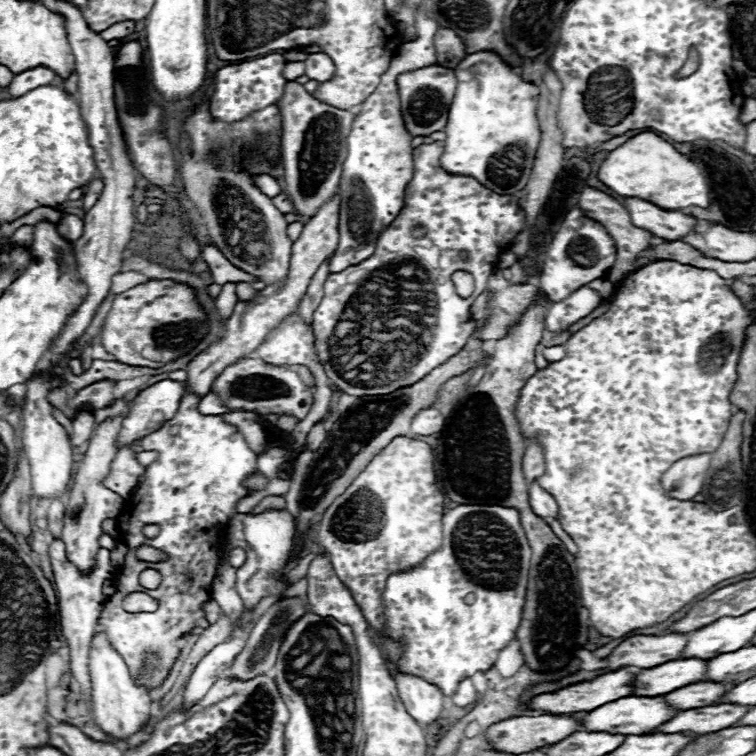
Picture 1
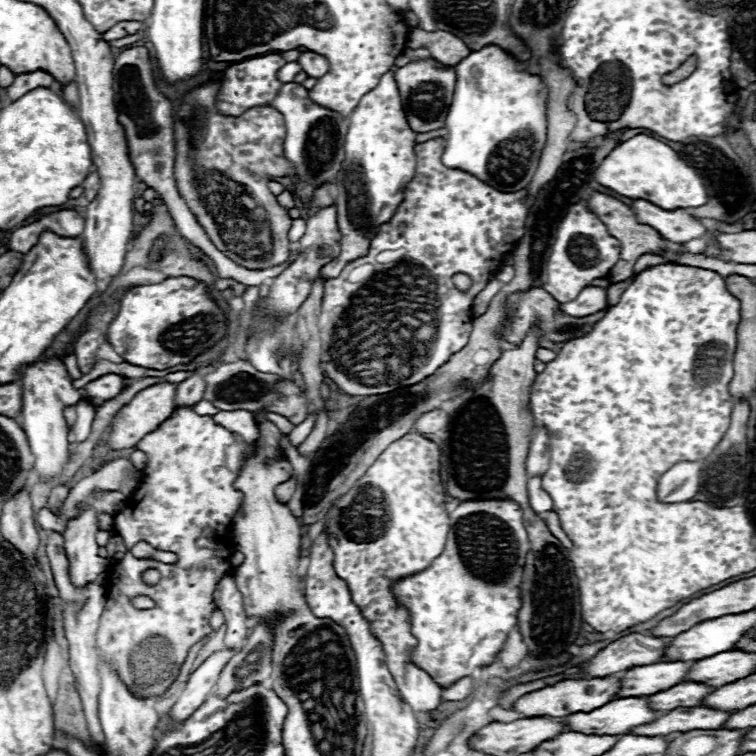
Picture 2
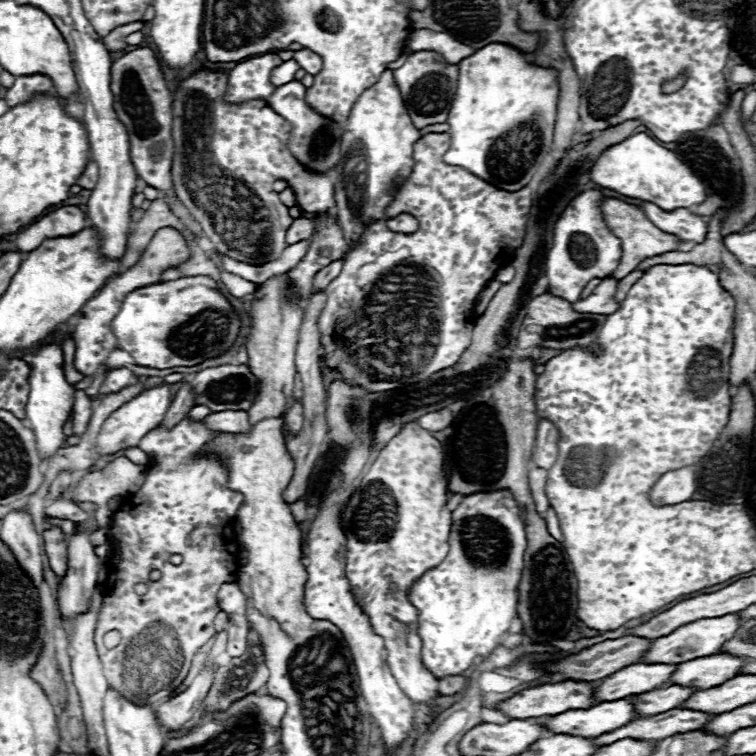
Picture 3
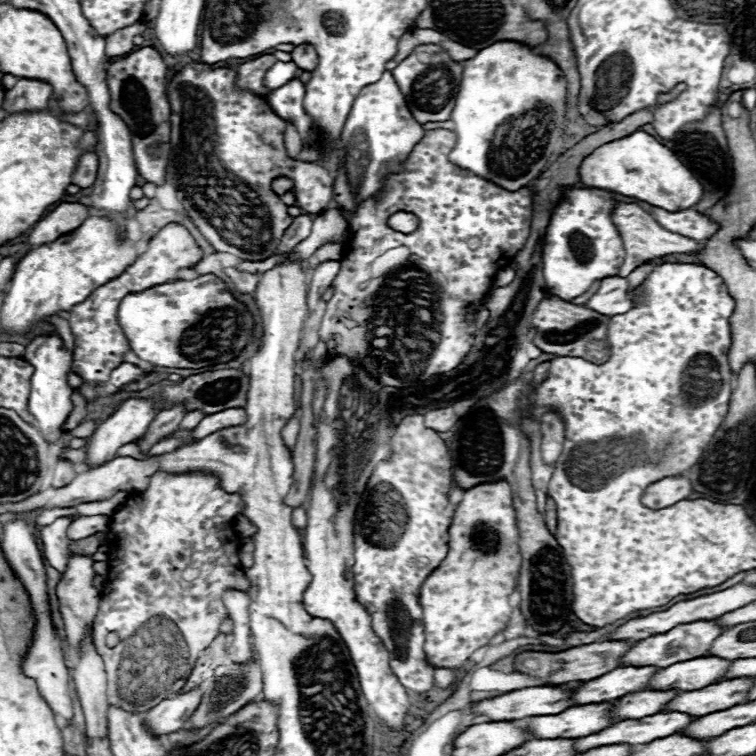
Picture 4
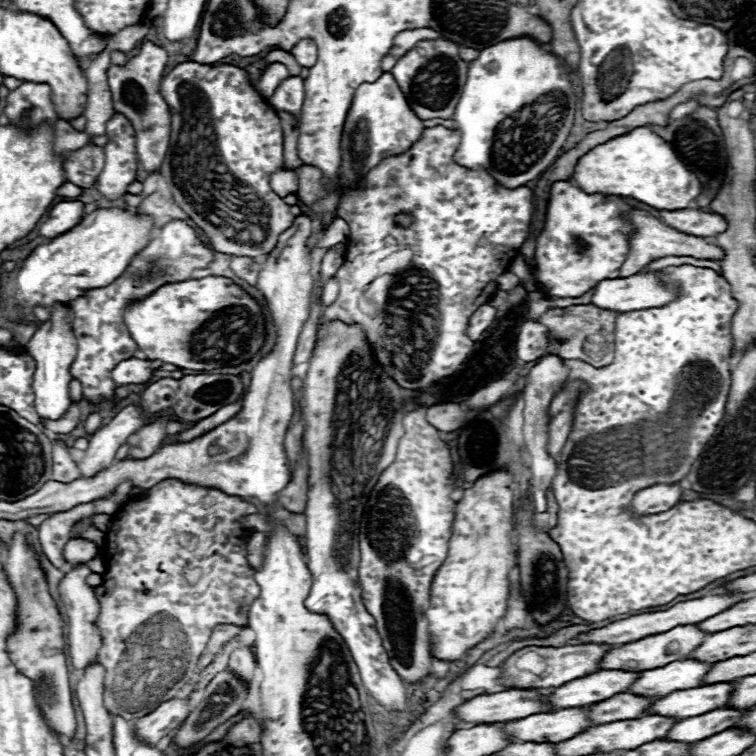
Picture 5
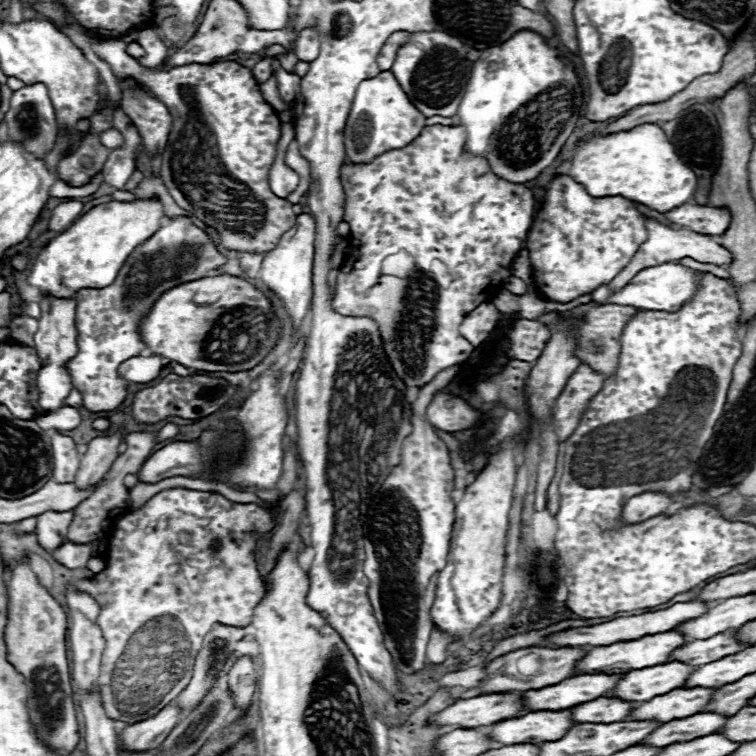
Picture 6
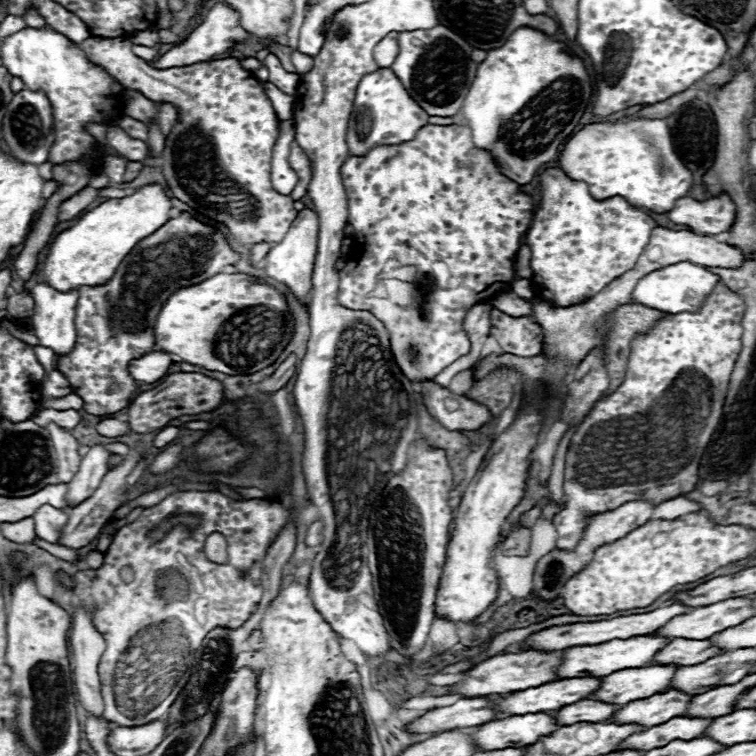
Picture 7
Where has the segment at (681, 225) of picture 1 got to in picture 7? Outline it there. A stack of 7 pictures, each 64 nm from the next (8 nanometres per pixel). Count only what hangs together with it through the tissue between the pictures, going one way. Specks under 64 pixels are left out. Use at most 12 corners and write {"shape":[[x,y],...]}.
{"shape":[[726,192],[702,202],[684,196],[666,216],[694,232],[732,228],[736,208]]}

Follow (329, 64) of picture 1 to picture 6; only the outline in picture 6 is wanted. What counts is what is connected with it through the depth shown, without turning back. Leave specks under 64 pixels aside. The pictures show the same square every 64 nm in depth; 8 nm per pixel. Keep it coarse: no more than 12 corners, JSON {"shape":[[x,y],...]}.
{"shape":[[304,28],[294,54],[312,62],[320,52],[316,28]]}

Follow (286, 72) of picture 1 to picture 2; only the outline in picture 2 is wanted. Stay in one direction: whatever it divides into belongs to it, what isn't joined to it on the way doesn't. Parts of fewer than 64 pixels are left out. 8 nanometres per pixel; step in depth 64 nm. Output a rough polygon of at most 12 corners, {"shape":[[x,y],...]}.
{"shape":[[286,62],[276,78],[280,82],[292,82],[300,72],[298,62]]}

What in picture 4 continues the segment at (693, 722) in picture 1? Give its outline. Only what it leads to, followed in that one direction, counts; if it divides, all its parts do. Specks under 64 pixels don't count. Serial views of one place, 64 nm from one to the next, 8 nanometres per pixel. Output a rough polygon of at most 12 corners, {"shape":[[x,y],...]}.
{"shape":[[658,712],[574,740],[578,752],[640,746],[684,730],[694,716]]}

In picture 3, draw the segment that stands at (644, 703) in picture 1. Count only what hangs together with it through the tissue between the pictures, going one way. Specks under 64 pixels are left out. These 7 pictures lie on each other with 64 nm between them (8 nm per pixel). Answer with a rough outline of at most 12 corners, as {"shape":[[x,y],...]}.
{"shape":[[630,702],[544,716],[548,734],[600,736],[636,720]]}

